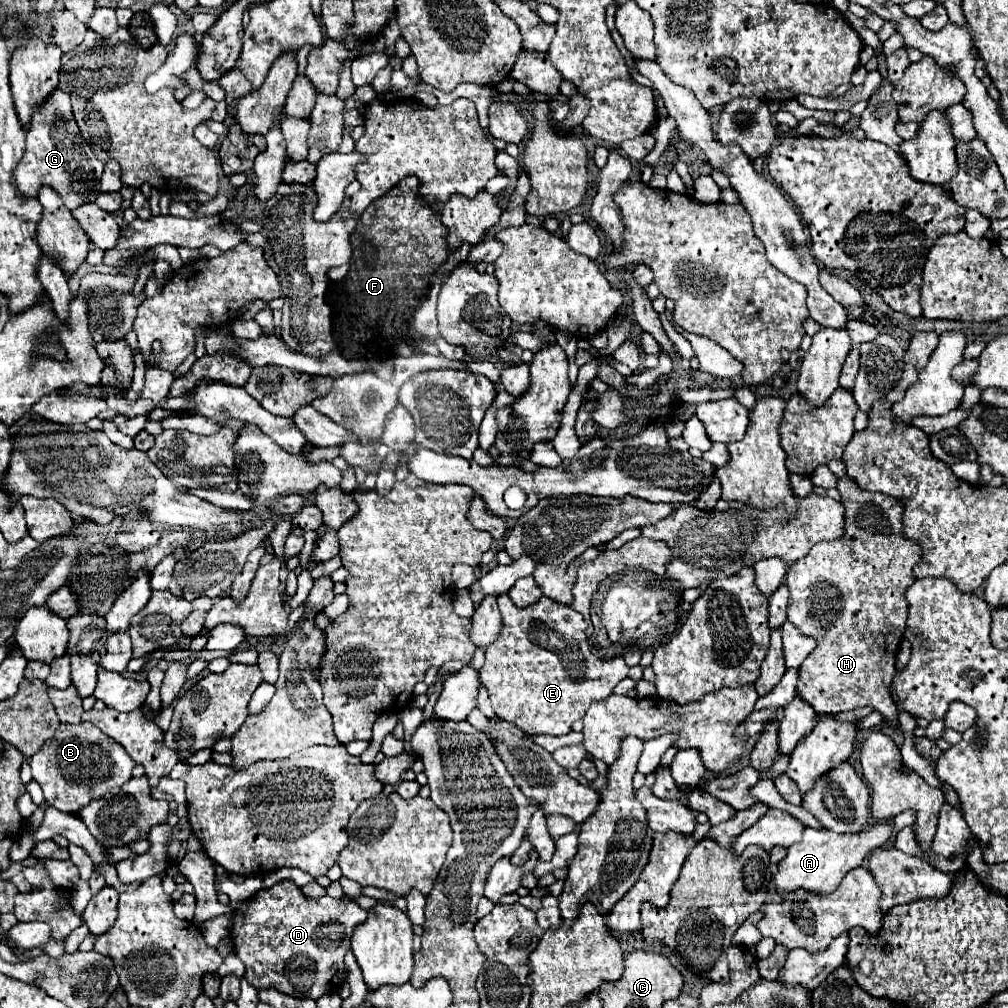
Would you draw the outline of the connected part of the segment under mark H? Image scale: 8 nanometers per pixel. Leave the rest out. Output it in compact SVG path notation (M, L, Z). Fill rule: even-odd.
M849 477L839 479L839 493L841 493L841 503L845 507L845 537L841 537L841 541L823 541L813 545L813 549L809 551L807 557L803 557L801 561L793 563L787 571L787 589L789 589L789 607L787 607L787 621L791 621L803 635L809 635L817 641L817 647L809 653L809 657L803 661L801 669L799 669L799 681L795 687L795 695L799 699L803 699L805 703L809 703L815 713L839 713L839 711L849 711L849 709L857 709L857 707L873 707L875 711L879 711L883 717L893 717L893 701L889 701L889 693L885 693L885 689L889 689L889 681L893 679L895 673L895 663L897 663L897 653L899 653L899 645L903 639L903 631L905 631L905 621L907 621L907 601L905 601L905 589L915 581L913 577L913 565L917 565L919 561L919 549L917 545L913 545L911 541L905 541L905 537L901 535L901 503L893 501L891 497L885 497L883 493L865 493L861 489L855 489L853 481L849 481Z

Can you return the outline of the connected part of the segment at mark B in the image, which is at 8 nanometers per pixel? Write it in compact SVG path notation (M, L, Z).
M93 723L59 725L55 737L45 741L41 751L31 757L33 779L41 785L45 801L63 813L77 813L81 805L127 783L133 767L135 761L127 751Z

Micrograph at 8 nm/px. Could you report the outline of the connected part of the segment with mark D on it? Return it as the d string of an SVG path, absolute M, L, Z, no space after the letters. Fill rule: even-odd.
M279 881L267 891L255 893L251 899L241 903L233 911L233 927L231 927L231 941L237 957L245 965L245 979L257 989L277 989L291 997L301 999L319 999L327 993L335 993L339 985L345 981L345 965L343 955L351 949L351 935L353 927L361 921L353 921L353 925L345 919L345 905L333 897L321 899L307 899L299 887L291 881Z

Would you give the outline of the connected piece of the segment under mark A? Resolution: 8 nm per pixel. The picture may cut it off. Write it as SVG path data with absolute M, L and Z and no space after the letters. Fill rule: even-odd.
M875 823L869 825L865 831L855 835L837 835L829 829L817 831L817 829L805 829L803 839L799 843L793 843L789 847L787 857L777 863L777 871L773 875L773 885L781 899L785 899L793 891L809 891L817 895L829 895L833 889L839 887L841 879L855 867L861 865L861 861L875 849L889 841L893 827L887 823Z

